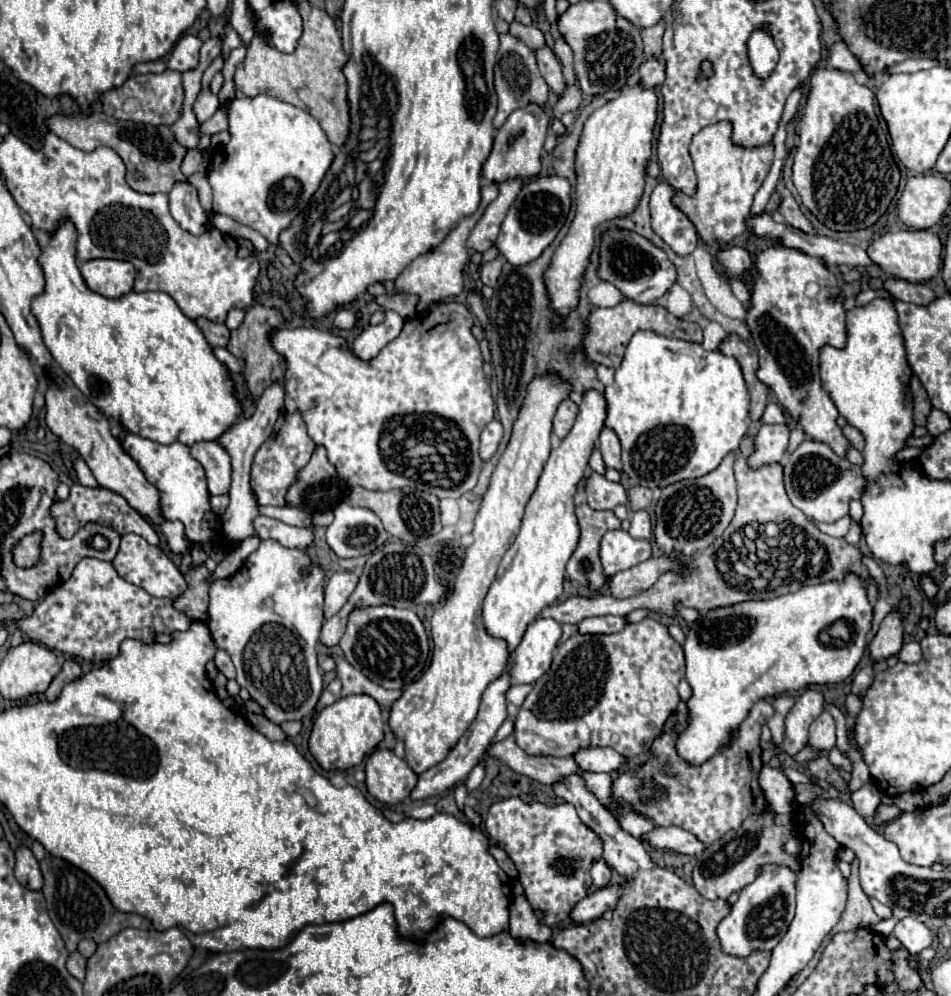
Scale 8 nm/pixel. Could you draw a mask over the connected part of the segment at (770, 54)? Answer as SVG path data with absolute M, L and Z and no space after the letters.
M767 30L753 32L747 46L749 46L749 60L757 76L761 78L769 76L769 72L773 72L773 68L777 66L777 56L779 56L769 32Z

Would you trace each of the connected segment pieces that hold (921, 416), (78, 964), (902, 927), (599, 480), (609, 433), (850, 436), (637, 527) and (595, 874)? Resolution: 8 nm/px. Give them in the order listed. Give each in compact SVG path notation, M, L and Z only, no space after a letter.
M913 376L911 378L911 394L913 394L913 404L915 404L915 412L913 412L913 418L915 418L915 424L917 426L925 426L925 422L927 422L927 416L929 416L929 412L931 412L931 402L929 402L929 396L927 396L927 392L925 392L925 388L923 388L923 384L919 382L919 378L917 376Z
M73 952L67 960L67 970L71 976L75 976L77 980L85 978L85 958L79 952Z
M913 918L899 920L893 934L901 940L901 944L909 952L921 952L923 948L931 946L931 942L933 942L933 932L923 922L913 920Z
M591 472L585 480L587 504L593 510L613 510L619 504L627 504L627 492L619 482L609 482L605 476Z
M603 428L599 436L599 450L603 454L603 462L607 468L621 470L621 444L613 430Z
M839 418L837 420L837 424L839 424L839 428L841 428L841 432L843 432L843 436L857 448L857 450L861 450L863 446L865 446L865 440L863 440L863 436L861 436L861 432L857 432L856 428L852 426L846 425L845 420L843 418Z
M639 510L639 512L633 512L631 514L631 528L629 528L629 534L637 540L649 540L651 534L653 534L653 526L651 526L651 520L649 520L649 514L645 510Z
M599 860L599 862L593 864L593 868L591 868L591 878L593 878L593 884L595 884L597 888L607 886L607 884L609 884L609 878L611 878L609 866L607 866L603 860Z

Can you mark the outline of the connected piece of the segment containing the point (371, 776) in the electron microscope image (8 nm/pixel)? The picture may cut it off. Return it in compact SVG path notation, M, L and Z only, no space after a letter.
M375 750L365 762L367 792L385 804L399 804L417 784L417 774L391 750Z

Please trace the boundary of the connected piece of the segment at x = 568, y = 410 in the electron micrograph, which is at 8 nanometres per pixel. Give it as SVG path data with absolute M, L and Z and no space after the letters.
M565 398L559 404L559 408L555 412L555 418L553 418L553 432L555 432L557 438L565 438L569 434L569 430L573 428L573 422L577 418L577 412L579 412L577 404L569 398Z

